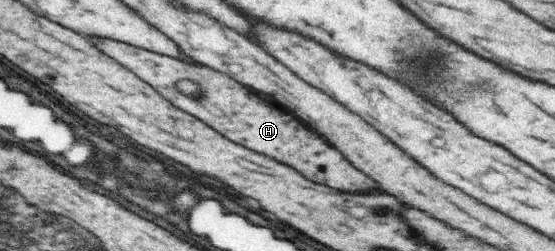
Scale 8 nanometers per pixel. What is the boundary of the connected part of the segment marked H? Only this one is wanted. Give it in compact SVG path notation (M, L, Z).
M93 40L99 50L115 58L125 68L133 70L141 80L151 84L161 96L182 111L203 120L217 132L241 146L265 154L284 165L299 171L302 176L319 182L321 186L345 190L345 192L374 193L379 185L369 176L357 170L345 155L333 147L305 121L297 117L286 106L280 105L270 95L247 85L235 82L227 74L215 72L205 66L191 66L177 58L161 56L149 50L127 46L113 40Z

